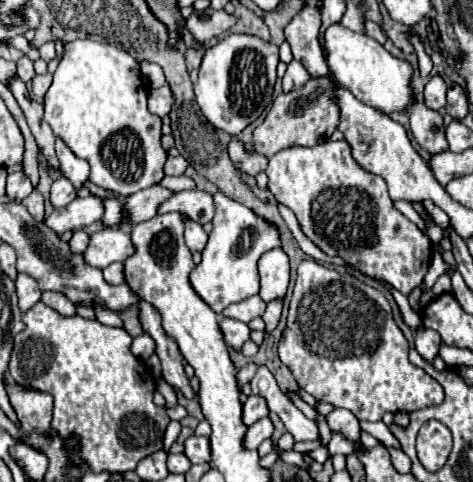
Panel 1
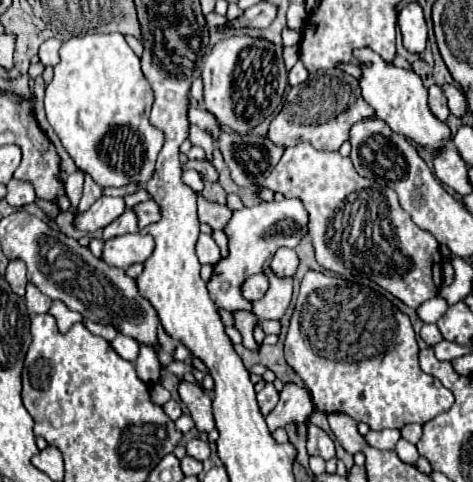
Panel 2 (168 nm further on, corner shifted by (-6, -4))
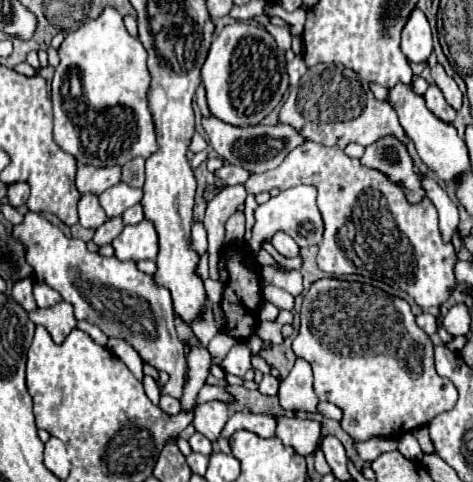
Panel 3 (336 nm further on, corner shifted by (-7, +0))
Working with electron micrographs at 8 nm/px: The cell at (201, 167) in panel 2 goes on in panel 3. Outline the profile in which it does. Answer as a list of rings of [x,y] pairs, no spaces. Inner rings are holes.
[[[225,163],[219,171],[215,171],[215,175],[225,183],[225,185],[239,185],[239,183],[245,183],[251,173],[239,165],[229,165]]]

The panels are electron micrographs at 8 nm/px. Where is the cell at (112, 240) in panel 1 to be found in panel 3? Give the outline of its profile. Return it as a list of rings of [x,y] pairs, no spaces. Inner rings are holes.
[[[143,219],[137,225],[125,225],[121,235],[113,241],[115,257],[121,261],[143,261],[155,259],[159,245],[157,245],[157,231],[151,221]]]

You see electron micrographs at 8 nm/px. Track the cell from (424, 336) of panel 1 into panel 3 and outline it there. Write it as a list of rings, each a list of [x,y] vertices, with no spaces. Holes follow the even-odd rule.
[[[419,313],[417,315],[417,325],[427,333],[427,335],[433,335],[437,331],[437,321],[431,313]]]

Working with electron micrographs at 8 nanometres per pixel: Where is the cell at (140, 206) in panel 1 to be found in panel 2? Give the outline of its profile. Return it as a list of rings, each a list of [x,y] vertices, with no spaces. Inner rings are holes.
[[[126,209],[116,221],[112,221],[110,225],[104,227],[104,241],[118,237],[118,235],[126,235],[126,233],[138,233],[138,217],[132,209]]]

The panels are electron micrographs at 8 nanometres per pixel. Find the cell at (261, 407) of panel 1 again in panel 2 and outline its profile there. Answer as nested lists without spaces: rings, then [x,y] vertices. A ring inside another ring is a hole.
[[[266,383],[266,387],[256,395],[258,399],[258,407],[260,407],[260,413],[266,417],[278,403],[278,391],[274,389],[272,383]]]

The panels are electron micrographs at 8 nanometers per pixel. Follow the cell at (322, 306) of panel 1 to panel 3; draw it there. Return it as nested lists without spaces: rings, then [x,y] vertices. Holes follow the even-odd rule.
[[[339,279],[315,281],[301,305],[301,329],[293,339],[293,351],[297,357],[309,361],[315,375],[313,387],[317,397],[331,401],[343,411],[341,427],[355,441],[373,437],[399,439],[403,433],[425,427],[439,413],[453,409],[457,401],[455,385],[435,371],[433,341],[417,327],[409,303],[401,297],[387,295],[373,285]]]

